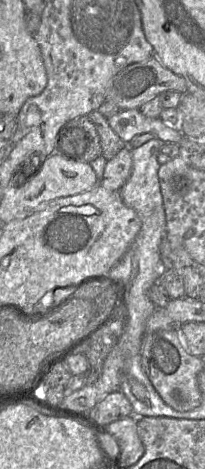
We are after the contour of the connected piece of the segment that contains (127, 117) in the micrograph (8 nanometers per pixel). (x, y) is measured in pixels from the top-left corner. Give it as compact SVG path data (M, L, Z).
M125 109L107 118L112 130L123 140L129 143L136 135L152 133L162 142L178 143L184 136L180 130L165 124L159 118L144 116L138 109Z

